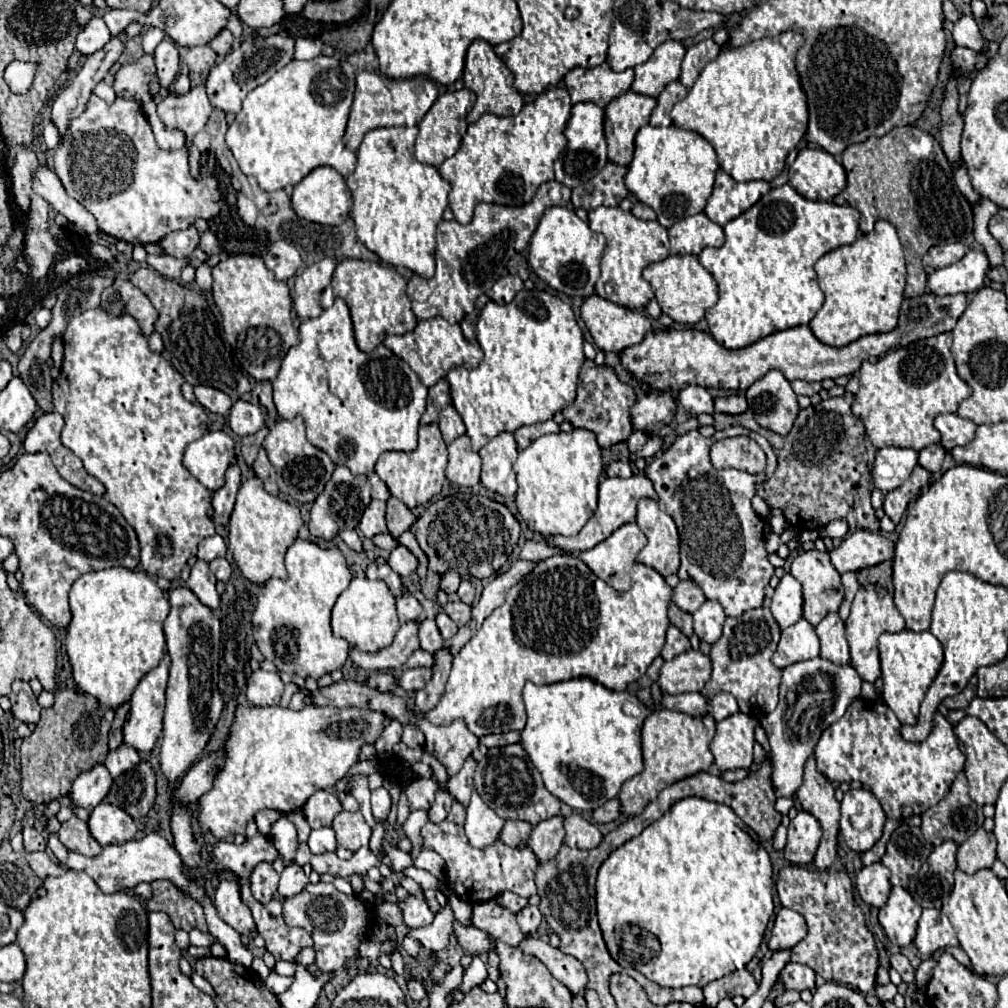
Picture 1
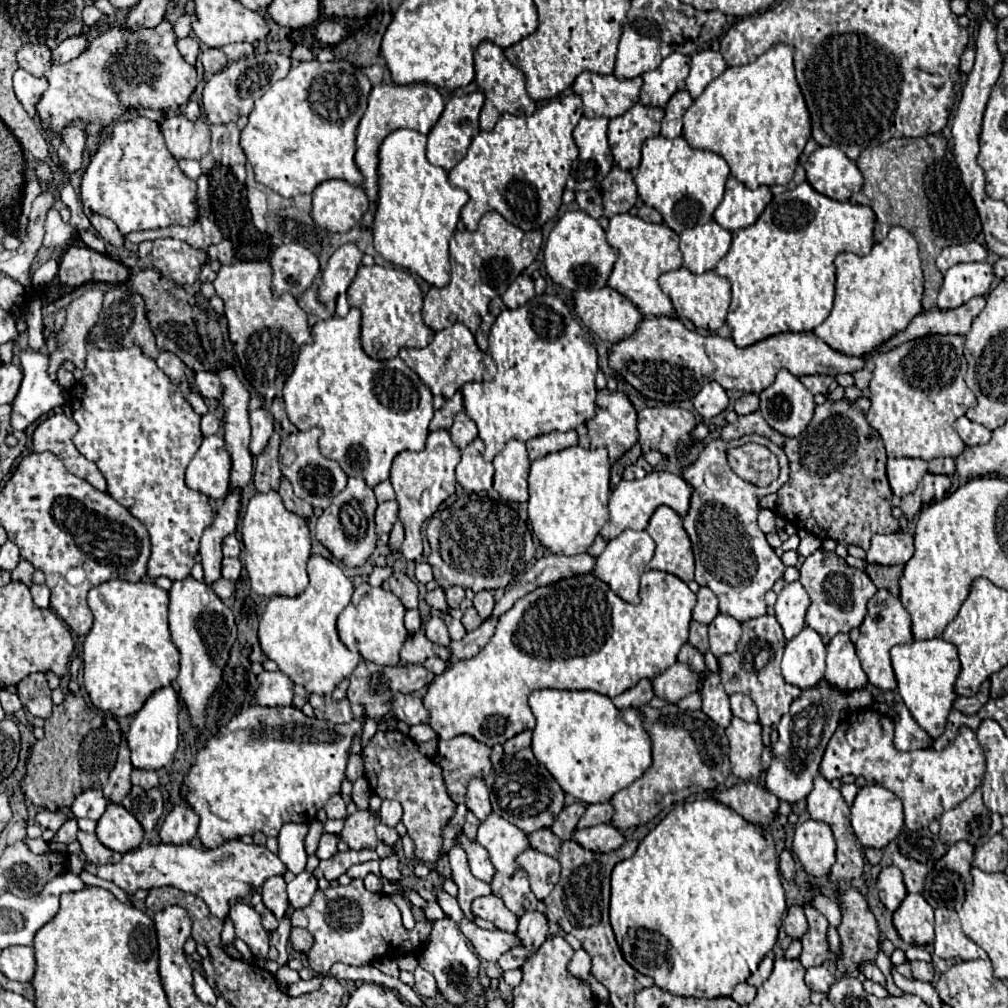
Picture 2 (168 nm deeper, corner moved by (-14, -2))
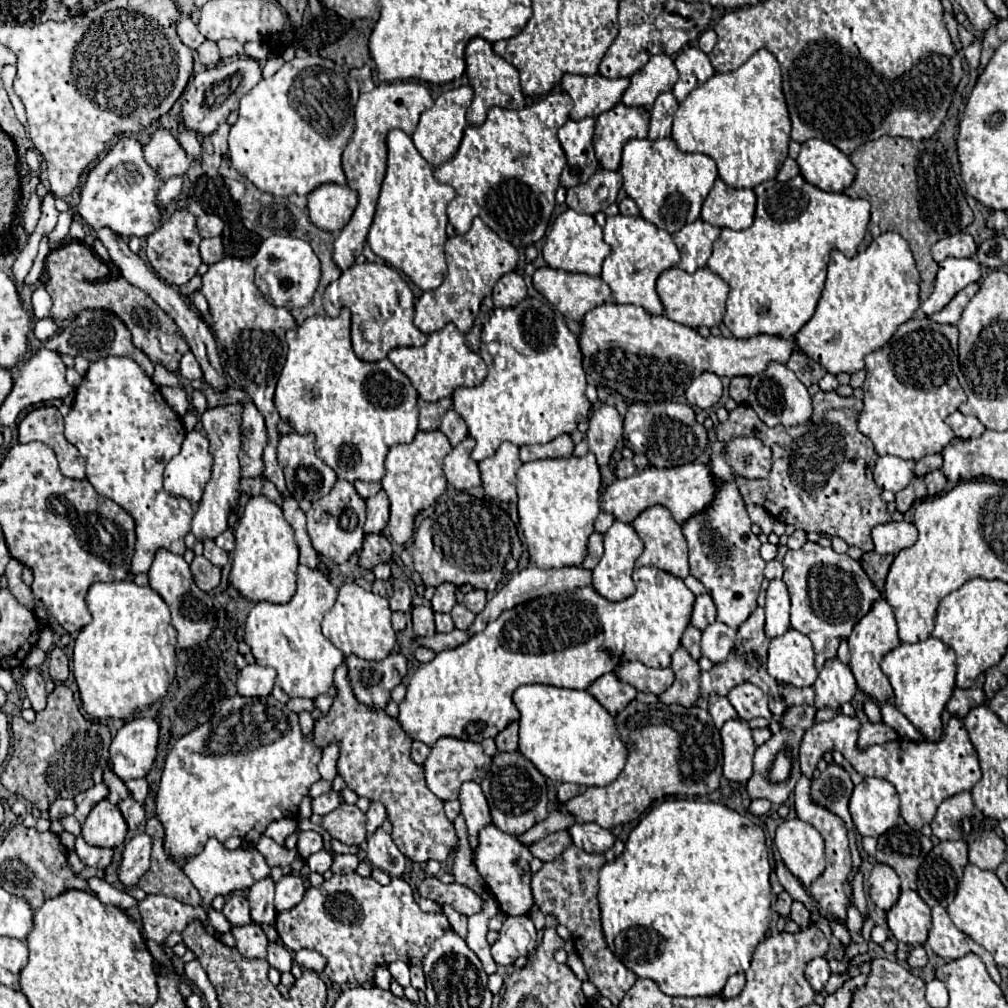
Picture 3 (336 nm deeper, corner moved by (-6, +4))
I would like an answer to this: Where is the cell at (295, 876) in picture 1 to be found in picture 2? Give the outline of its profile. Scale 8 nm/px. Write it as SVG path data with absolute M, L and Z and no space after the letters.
M299 873L295 875L295 879L291 883L287 883L287 895L289 895L289 905L293 909L301 909L307 907L311 903L313 893L317 891L317 879L313 877L313 873Z

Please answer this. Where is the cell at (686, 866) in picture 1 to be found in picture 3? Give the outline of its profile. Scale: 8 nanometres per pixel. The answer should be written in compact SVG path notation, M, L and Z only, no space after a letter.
M689 799L663 801L661 805L653 807L641 819L641 823L629 833L625 851L615 861L603 865L599 871L599 905L601 905L601 923L603 923L607 945L625 967L629 967L637 977L655 981L665 995L671 997L717 995L723 991L729 975L745 973L750 968L755 947L759 945L759 941L765 939L765 933L771 923L771 899L773 899L769 873L771 873L771 865L769 865L769 853L765 845L765 833L749 817L743 817L729 807L711 801L689 801Z

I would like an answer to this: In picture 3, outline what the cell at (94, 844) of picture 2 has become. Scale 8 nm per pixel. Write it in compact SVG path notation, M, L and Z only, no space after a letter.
M77 837L75 851L87 867L95 867L95 869L105 869L113 859L113 849L101 849L101 847L87 845L83 837Z

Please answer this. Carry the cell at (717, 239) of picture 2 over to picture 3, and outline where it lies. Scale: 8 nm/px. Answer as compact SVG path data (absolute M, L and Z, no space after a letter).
M697 219L691 225L685 225L683 229L679 229L673 235L675 245L681 253L681 261L677 267L687 273L693 273L693 271L705 267L719 233L721 233L719 227L705 223L703 219Z

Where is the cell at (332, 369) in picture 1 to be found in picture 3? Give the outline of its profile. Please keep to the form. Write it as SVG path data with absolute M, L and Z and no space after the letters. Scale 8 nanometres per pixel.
M341 309L337 317L309 317L297 329L287 331L287 361L275 389L275 407L283 421L297 433L315 433L315 451L339 479L347 481L379 481L385 475L385 455L393 443L411 443L417 429L419 405L417 391L389 359L379 363L361 361L351 347L349 337L351 311Z

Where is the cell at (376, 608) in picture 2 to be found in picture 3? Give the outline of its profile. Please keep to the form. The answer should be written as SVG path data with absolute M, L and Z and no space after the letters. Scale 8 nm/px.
M347 581L339 589L335 605L323 619L323 635L345 655L353 653L367 661L385 659L395 647L395 631L391 627L391 609L387 605L387 599L379 597L373 591L365 591L353 581Z

